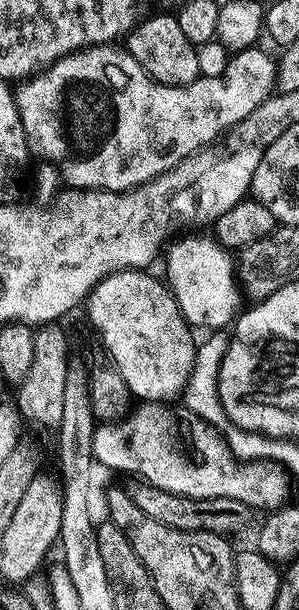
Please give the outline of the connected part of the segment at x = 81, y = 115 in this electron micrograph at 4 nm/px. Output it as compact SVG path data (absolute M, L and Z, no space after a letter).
M115 44L88 46L85 50L76 51L74 54L67 54L66 57L56 60L46 70L26 79L20 85L23 87L17 90L19 115L23 121L30 153L34 157L36 154L39 160L42 160L44 163L54 163L55 166L59 167L62 179L66 182L66 185L76 190L118 190L122 192L124 190L134 190L137 186L144 186L146 182L152 182L157 176L169 172L174 166L181 164L189 156L208 149L216 139L226 134L227 131L232 130L237 123L249 117L266 98L271 97L277 86L276 59L274 57L270 58L265 51L259 50L260 48L232 53L230 55L231 63L223 70L223 78L201 76L196 82L188 86L166 86L160 82L153 81L145 72L145 68L141 68L141 64L137 64L137 60L133 60L133 56L128 54L126 49L119 47L118 50L117 47L118 45Z

